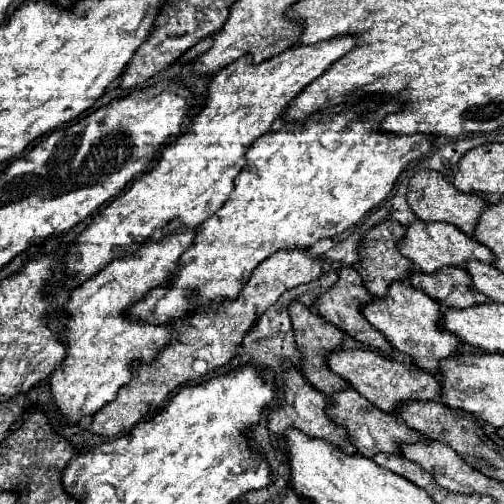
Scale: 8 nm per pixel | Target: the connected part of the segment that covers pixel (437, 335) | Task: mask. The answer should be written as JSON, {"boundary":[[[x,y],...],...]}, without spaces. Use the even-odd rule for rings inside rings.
{"boundary":[[[393,282],[389,286],[389,294],[385,298],[377,298],[375,302],[367,304],[363,308],[363,314],[377,330],[381,330],[385,334],[385,338],[399,352],[409,354],[421,370],[435,374],[435,376],[439,370],[439,362],[443,358],[455,356],[459,346],[463,344],[453,332],[449,332],[441,326],[443,314],[441,314],[439,304],[435,300],[431,300],[425,292],[409,286],[407,282]]]}

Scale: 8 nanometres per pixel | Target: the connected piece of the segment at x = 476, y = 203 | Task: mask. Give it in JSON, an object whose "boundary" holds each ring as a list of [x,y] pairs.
{"boundary":[[[433,170],[417,172],[417,174],[409,180],[407,202],[409,202],[411,210],[415,212],[415,216],[417,216],[419,220],[425,220],[425,222],[449,222],[449,224],[457,226],[461,232],[465,232],[465,234],[469,234],[469,236],[473,236],[479,216],[481,216],[483,210],[489,206],[489,204],[487,204],[485,200],[481,200],[477,194],[459,192],[449,180],[445,180],[443,174],[433,172]]]}

